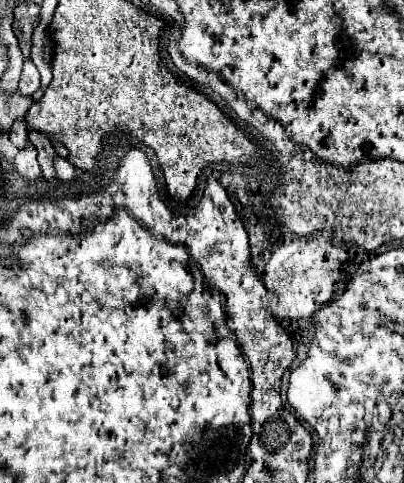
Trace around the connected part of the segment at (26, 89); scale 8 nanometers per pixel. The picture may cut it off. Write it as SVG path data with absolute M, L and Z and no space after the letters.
M27 58L23 62L23 72L21 72L21 82L19 82L19 92L25 96L31 96L39 90L39 72L35 64Z

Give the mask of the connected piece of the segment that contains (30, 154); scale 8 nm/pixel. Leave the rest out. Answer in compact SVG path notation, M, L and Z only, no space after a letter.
M27 142L23 150L19 150L19 154L15 156L15 166L17 166L17 172L29 180L35 180L41 176L41 168L37 164L37 150L31 142Z

